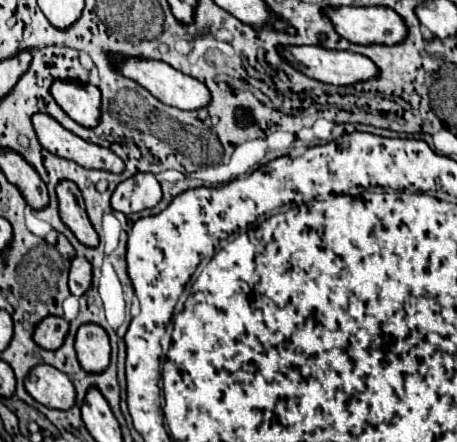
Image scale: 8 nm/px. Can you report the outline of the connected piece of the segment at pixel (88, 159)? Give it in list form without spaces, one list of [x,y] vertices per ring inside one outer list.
[[[34,114],[32,124],[40,144],[52,154],[74,160],[82,168],[108,170],[114,174],[120,174],[124,170],[124,162],[112,150],[70,134],[66,128],[58,126],[58,122],[54,122],[54,118],[50,118],[48,114]]]

